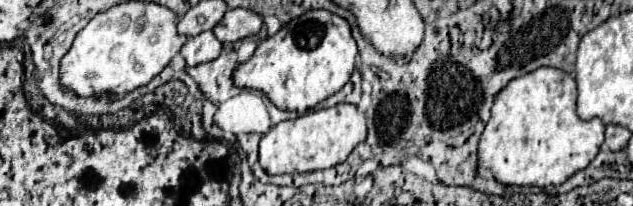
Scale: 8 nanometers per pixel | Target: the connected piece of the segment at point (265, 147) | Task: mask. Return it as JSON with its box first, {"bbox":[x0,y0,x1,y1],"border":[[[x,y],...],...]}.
{"bbox":[259,103,367,175],"border":[[[337,103],[327,109],[311,111],[297,119],[281,121],[261,137],[259,163],[269,175],[287,171],[315,171],[339,165],[367,137],[365,113],[353,103]]]}

